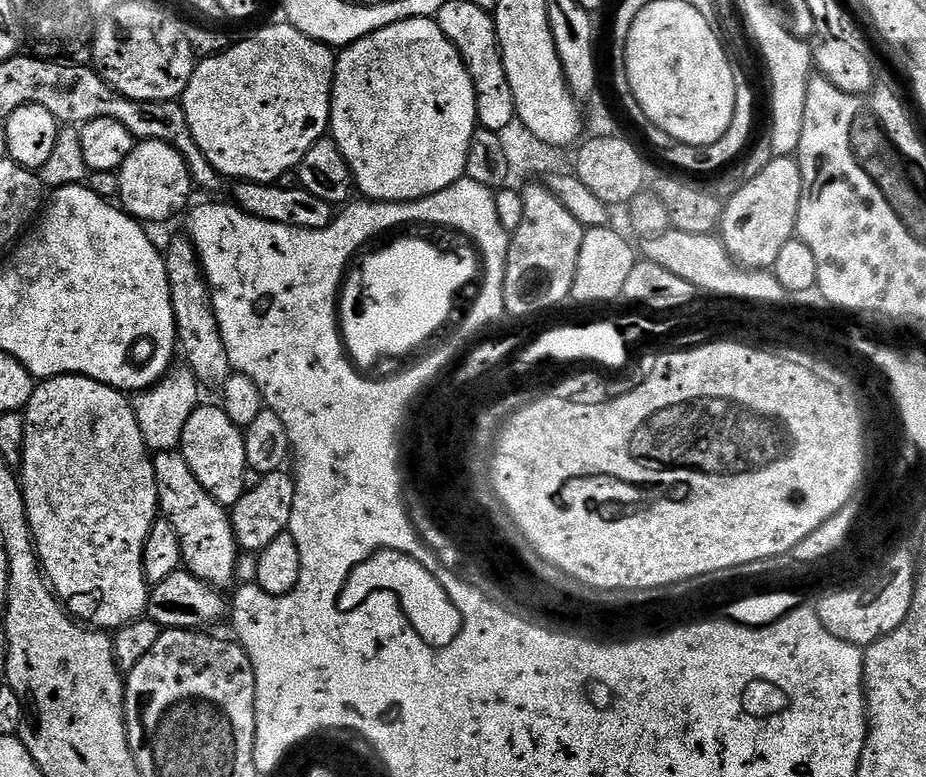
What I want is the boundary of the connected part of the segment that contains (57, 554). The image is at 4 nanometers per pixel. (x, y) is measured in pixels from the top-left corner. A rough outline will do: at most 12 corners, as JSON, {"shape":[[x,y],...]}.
{"shape":[[37,383],[22,483],[75,619],[149,611],[160,499],[133,401]]}

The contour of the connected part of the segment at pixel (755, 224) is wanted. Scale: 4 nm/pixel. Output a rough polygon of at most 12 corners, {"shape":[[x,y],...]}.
{"shape":[[770,159],[723,205],[737,265],[768,270],[796,236],[806,176]]}

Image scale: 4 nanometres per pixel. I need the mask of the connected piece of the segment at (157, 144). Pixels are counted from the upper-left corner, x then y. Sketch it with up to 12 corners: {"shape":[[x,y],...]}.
{"shape":[[139,141],[118,170],[119,203],[168,220],[194,193],[184,153]]}

